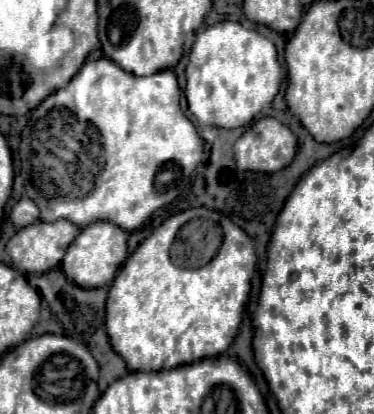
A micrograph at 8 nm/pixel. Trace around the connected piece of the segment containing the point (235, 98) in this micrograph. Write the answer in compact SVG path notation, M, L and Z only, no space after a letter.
M222 21L198 33L188 59L190 61L186 65L186 79L188 79L186 99L188 99L190 113L200 123L208 123L208 125L224 127L224 129L244 127L262 111L264 105L272 103L272 99L280 91L283 75L274 43L256 31L244 29L236 21Z

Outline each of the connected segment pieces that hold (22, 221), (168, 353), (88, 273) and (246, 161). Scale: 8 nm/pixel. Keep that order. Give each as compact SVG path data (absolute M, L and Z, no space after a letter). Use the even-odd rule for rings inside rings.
M22 197L10 211L10 221L14 223L16 229L32 225L36 221L40 221L40 209L38 205L30 199L30 197Z
M205 208L178 212L126 259L108 291L106 333L128 369L172 369L204 357L216 357L230 347L248 302L250 279L256 271L256 251L252 239L240 227L228 223L224 229L222 241L222 227L207 219ZM178 267L200 269L180 271Z
M94 221L84 227L66 249L62 271L80 287L104 287L114 279L118 267L126 259L126 241L128 233L122 227L114 225L112 221Z
M264 117L256 121L236 143L234 143L234 161L242 171L262 171L276 173L284 169L296 155L296 137L294 133L274 117Z

